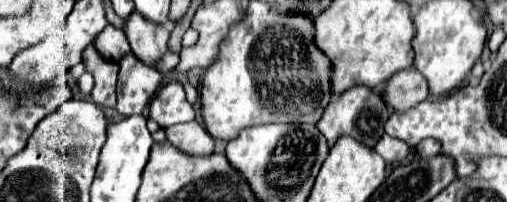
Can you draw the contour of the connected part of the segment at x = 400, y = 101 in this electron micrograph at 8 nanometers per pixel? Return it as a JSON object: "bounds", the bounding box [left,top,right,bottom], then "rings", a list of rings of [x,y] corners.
{"bounds":[382,69,428,113],"rings":[[[406,69],[388,79],[382,89],[382,99],[396,113],[404,113],[428,97],[426,79],[416,69]]]}

